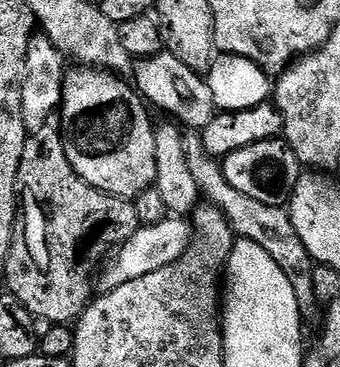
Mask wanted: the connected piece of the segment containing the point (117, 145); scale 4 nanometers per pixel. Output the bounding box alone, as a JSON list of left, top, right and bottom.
[58,66,156,201]

